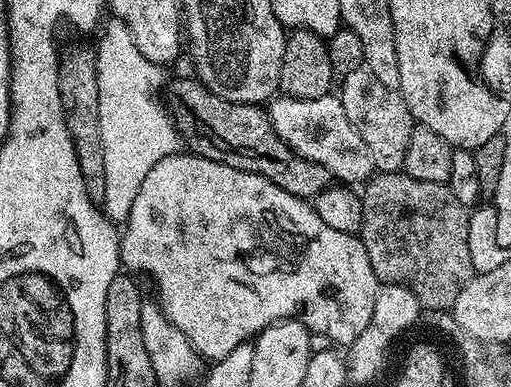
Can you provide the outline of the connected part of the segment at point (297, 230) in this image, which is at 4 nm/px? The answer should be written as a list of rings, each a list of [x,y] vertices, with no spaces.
[[[178,153],[163,157],[143,177],[143,185],[139,185],[139,193],[135,193],[135,201],[131,201],[131,213],[123,224],[121,236],[121,266],[126,272],[138,273],[146,271],[153,275],[153,283],[157,286],[155,302],[161,312],[176,325],[191,341],[194,349],[200,352],[207,361],[216,361],[227,357],[231,349],[241,343],[252,340],[264,327],[270,327],[277,319],[296,317],[304,327],[315,334],[329,337],[335,345],[348,345],[367,329],[367,321],[371,321],[371,309],[375,309],[375,293],[379,280],[375,269],[371,269],[371,257],[367,257],[367,249],[363,241],[356,235],[339,233],[339,229],[331,229],[319,213],[315,213],[312,202],[300,199],[287,189],[279,189],[267,177],[259,173],[247,173],[243,169],[235,169],[231,165],[223,165],[219,161],[211,161],[202,155]]]

